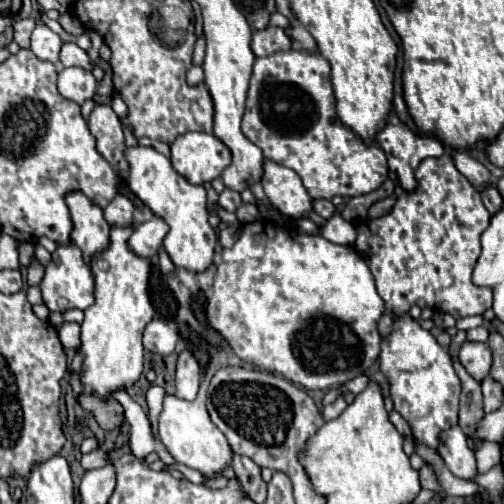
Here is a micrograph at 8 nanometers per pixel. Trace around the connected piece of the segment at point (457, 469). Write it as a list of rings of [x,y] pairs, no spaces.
[[[453,426],[441,434],[439,454],[445,462],[445,466],[457,478],[475,478],[477,476],[475,452],[467,446],[467,438],[459,426]]]

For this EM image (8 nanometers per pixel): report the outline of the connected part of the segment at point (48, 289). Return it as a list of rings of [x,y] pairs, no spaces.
[[[67,244],[67,246],[59,246],[51,256],[53,260],[49,266],[45,266],[45,276],[41,282],[41,294],[45,306],[51,312],[59,312],[61,308],[85,310],[91,304],[95,304],[95,276],[91,272],[91,266],[83,260],[81,250],[75,244]]]

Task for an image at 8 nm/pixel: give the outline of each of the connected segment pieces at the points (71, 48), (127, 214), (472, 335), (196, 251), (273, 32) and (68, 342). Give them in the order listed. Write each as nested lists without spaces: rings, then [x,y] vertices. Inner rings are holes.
[[[75,42],[63,44],[59,60],[63,66],[81,66],[85,70],[91,70],[91,60],[83,48],[79,48]]]
[[[117,194],[117,196],[107,204],[107,208],[105,208],[103,212],[105,212],[105,220],[107,220],[111,226],[129,226],[129,224],[133,224],[135,206],[133,206],[133,202],[131,202],[127,196]]]
[[[479,326],[479,328],[467,330],[467,340],[471,340],[471,342],[487,342],[489,340],[487,326]]]
[[[133,146],[125,150],[125,156],[129,162],[129,188],[135,192],[135,196],[141,202],[145,202],[153,210],[153,214],[161,216],[169,224],[169,232],[163,240],[163,248],[167,250],[173,264],[177,268],[205,272],[213,264],[215,246],[217,246],[217,234],[207,222],[209,210],[207,210],[205,188],[195,186],[187,178],[177,174],[169,158],[159,154],[155,148]]]
[[[267,26],[265,30],[253,32],[251,48],[253,48],[255,56],[269,56],[269,54],[275,54],[275,52],[281,52],[281,50],[289,50],[291,38],[287,36],[287,32],[283,28]]]
[[[65,322],[57,332],[59,332],[59,338],[61,338],[61,344],[65,348],[73,348],[77,350],[79,344],[81,344],[81,338],[79,338],[79,324],[77,322]]]

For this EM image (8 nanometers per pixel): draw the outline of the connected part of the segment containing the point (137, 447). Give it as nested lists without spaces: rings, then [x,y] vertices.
[[[113,392],[111,396],[123,406],[125,420],[131,424],[131,440],[129,440],[131,452],[137,458],[145,458],[149,452],[157,452],[165,464],[169,464],[169,466],[177,464],[175,458],[167,452],[167,448],[163,448],[163,444],[151,436],[151,426],[149,426],[145,412],[141,410],[141,406],[127,392]]]

